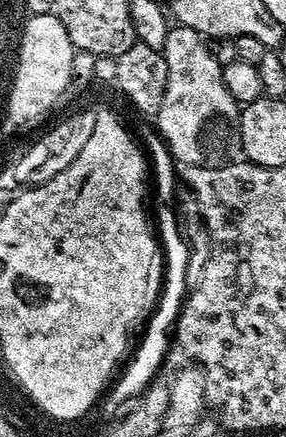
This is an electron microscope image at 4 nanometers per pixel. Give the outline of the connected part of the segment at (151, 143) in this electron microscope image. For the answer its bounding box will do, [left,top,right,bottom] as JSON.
[101,123,189,419]

